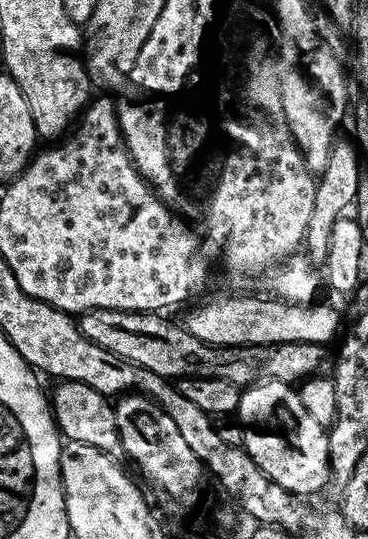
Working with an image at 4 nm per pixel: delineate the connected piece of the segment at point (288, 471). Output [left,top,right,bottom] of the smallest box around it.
[236,381,331,495]

